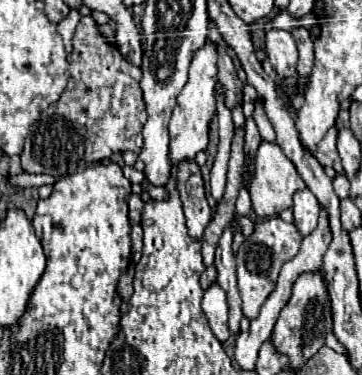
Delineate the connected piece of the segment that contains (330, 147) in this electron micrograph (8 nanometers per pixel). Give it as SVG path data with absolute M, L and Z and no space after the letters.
M331 126L329 132L325 134L325 138L319 142L317 146L317 152L315 152L315 158L319 160L321 166L331 166L335 168L337 172L345 174L343 168L341 168L341 158L339 158L339 152L337 152L337 132L339 132L339 126Z

